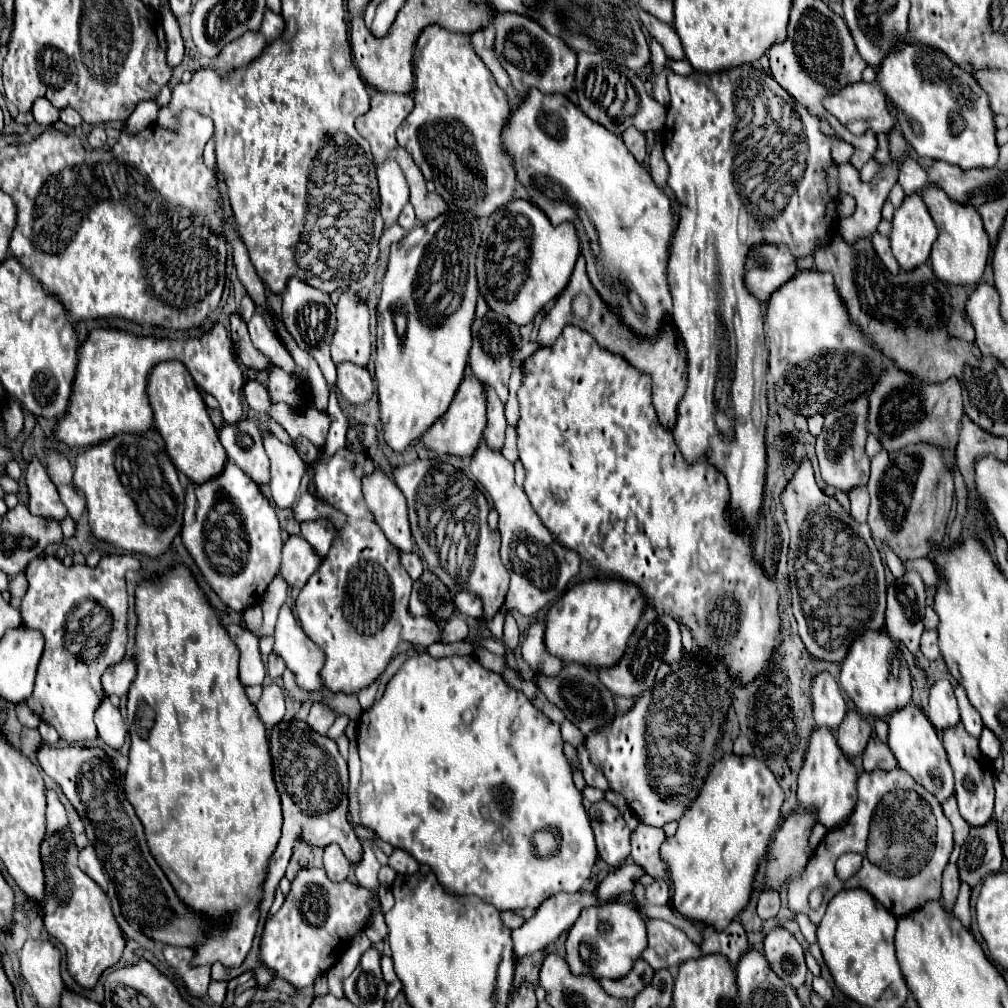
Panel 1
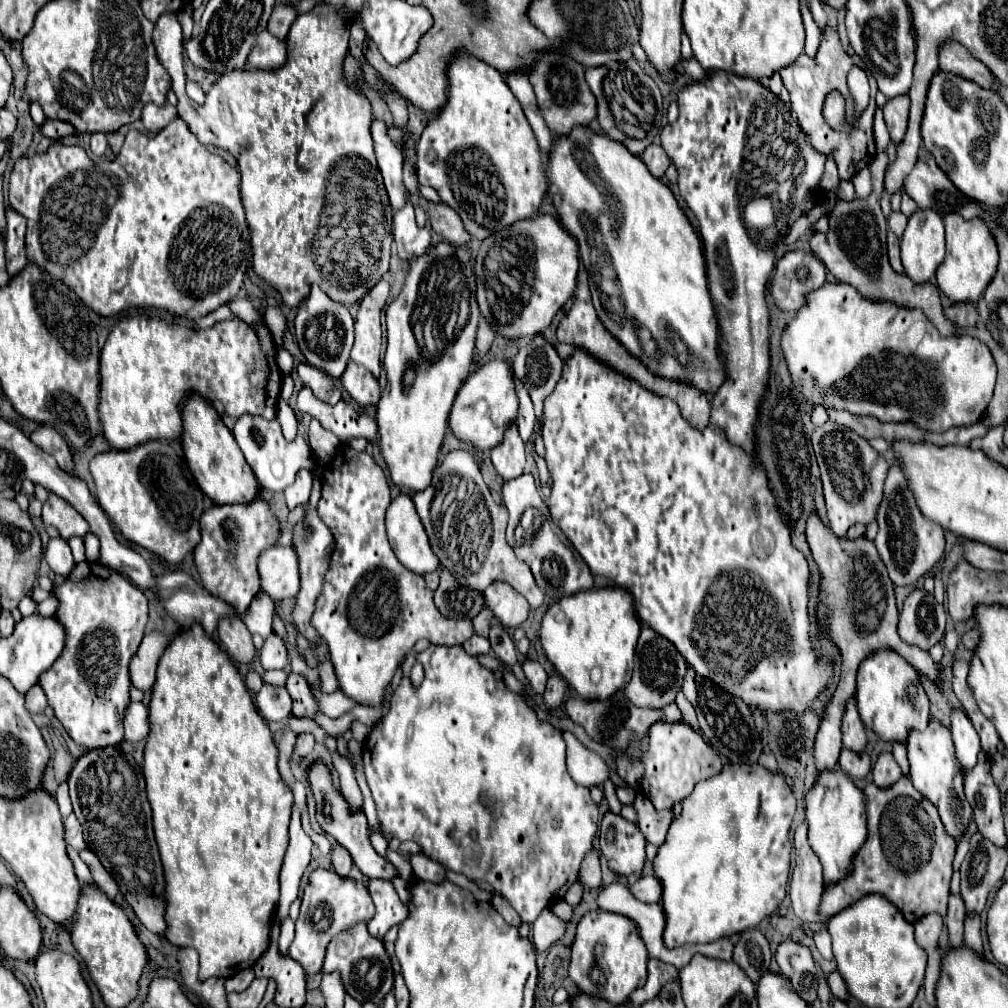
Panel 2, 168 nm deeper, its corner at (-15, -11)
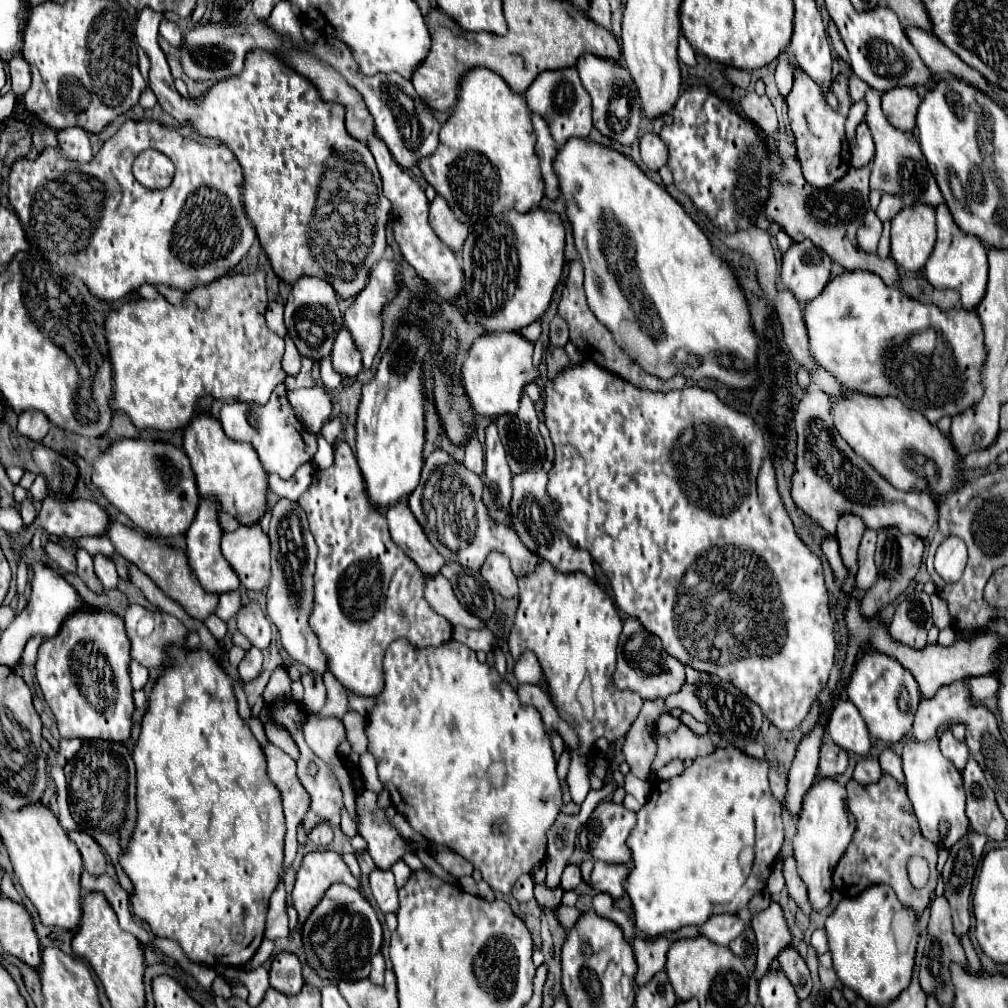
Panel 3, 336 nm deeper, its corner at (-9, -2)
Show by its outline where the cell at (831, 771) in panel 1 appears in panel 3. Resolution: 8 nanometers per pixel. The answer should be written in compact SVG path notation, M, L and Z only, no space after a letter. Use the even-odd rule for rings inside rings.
M821 779L819 783L815 783L803 801L803 811L797 821L797 835L793 839L797 873L807 887L813 911L821 911L829 905L829 889L833 887L831 875L853 837L853 831L855 825L851 825L845 807L845 787L841 787L833 779Z

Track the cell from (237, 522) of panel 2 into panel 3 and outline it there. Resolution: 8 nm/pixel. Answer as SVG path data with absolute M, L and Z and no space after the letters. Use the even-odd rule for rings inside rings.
M203 499L199 503L197 515L193 525L189 527L189 531L185 533L187 537L187 555L189 555L189 565L193 569L193 573L197 575L197 579L201 581L203 589L209 593L229 593L229 591L237 591L239 589L239 577L237 573L231 569L231 565L225 561L221 549L219 549L219 539L221 539L221 527L217 523L217 505L213 505L211 499Z

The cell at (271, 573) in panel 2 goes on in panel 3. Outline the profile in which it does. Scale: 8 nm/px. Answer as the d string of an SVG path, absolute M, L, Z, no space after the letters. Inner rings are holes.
M261 525L223 531L221 553L239 575L239 581L245 589L255 593L267 589L271 577L271 545L269 537L261 531Z

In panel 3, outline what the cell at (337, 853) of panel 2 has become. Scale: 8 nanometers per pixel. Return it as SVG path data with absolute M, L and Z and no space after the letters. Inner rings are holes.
M319 823L309 831L309 837L313 843L317 843L319 847L327 847L333 841L333 829L327 823Z

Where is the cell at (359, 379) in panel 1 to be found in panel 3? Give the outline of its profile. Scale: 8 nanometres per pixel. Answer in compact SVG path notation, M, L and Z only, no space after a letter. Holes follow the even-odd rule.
M345 327L341 329L341 333L335 339L331 359L333 359L333 367L343 377L357 377L357 373L363 369L363 365L361 365L361 353L357 349L357 343L353 341L351 333Z

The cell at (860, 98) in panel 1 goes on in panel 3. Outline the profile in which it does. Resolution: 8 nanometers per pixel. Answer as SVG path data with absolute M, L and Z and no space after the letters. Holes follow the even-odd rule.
M897 87L889 93L883 93L883 113L889 123L893 123L897 129L913 131L917 121L917 107L921 103L921 97L915 89L909 87Z

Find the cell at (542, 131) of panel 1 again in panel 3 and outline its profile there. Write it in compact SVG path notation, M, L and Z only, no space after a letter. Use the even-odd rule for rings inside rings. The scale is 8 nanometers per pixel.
M569 139L561 151L555 157L555 173L559 177L561 183L561 193L567 201L567 217L573 225L573 237L575 237L575 247L579 251L581 263L585 267L585 291L587 291L587 303L591 307L591 311L599 317L599 321L611 331L611 335L615 337L615 341L619 343L619 347L633 357L633 361L637 361L649 375L657 375L657 377L673 377L673 375L685 375L685 377L713 377L729 387L737 387L737 389L751 389L753 385L757 385L761 381L761 373L757 367L757 347L759 347L759 335L753 329L751 323L751 313L749 313L749 305L745 299L745 293L739 285L737 273L733 271L731 265L725 265L721 261L721 257L713 251L707 235L699 229L699 225L685 213L685 209L661 187L657 185L653 179L647 179L647 175L625 155L597 145L593 141L585 141L585 139Z

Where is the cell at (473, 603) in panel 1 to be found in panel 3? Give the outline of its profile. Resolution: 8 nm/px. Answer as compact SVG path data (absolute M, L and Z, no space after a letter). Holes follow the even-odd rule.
M489 553L489 557L485 559L483 567L481 567L481 575L487 579L489 587L499 593L501 597L517 597L519 589L517 589L517 577L509 565L509 557L505 557L505 553Z

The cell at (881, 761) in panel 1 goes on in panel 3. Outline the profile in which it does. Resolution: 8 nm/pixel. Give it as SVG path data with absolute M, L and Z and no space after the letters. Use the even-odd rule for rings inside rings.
M865 757L865 759L859 759L857 765L855 765L855 771L853 771L853 779L861 785L869 785L869 783L877 783L881 777L881 767L879 767L879 761L873 759L873 757Z

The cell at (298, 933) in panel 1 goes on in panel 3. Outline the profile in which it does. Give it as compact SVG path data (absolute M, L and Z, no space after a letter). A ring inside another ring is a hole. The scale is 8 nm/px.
M325 849L307 853L303 857L293 889L293 905L299 913L299 927L311 913L313 905L317 905L317 901L325 895L325 889L337 881L347 883L353 889L359 887L359 881L351 875L341 853Z

